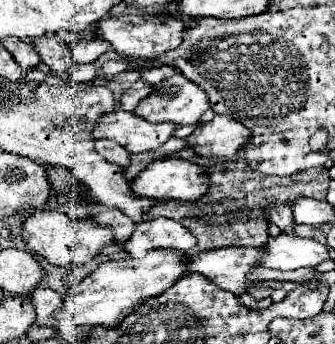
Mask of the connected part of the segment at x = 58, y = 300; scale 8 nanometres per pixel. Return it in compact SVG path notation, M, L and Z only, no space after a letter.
M37 287L29 293L29 301L35 309L35 325L53 327L53 323L55 323L53 313L63 307L63 297L57 291Z

